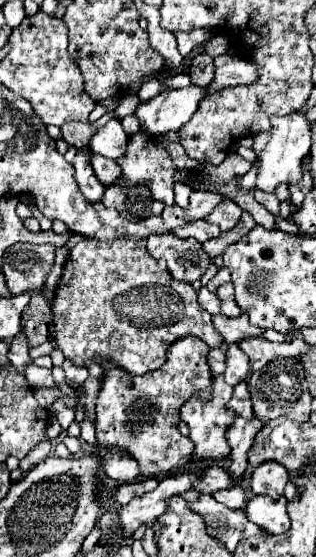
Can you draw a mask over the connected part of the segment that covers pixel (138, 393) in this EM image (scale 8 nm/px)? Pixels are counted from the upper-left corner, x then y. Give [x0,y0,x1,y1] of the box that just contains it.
[97,337,211,477]

